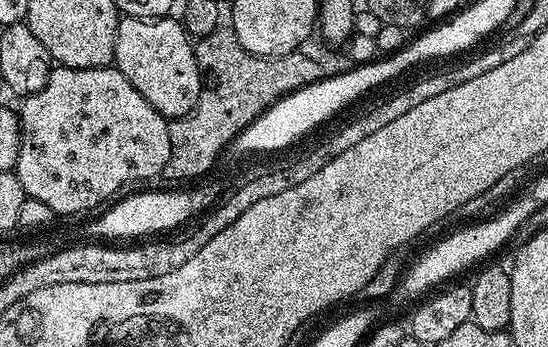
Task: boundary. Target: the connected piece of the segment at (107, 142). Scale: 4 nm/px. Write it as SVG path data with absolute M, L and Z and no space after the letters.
M63 65L51 68L48 75L48 83L44 83L44 87L40 91L36 91L32 96L25 98L21 104L22 138L20 139L20 155L16 166L20 187L26 192L27 197L40 199L40 203L45 203L46 206L52 207L52 211L59 218L70 217L73 213L86 213L89 209L96 208L97 205L100 205L99 207L105 206L115 196L118 188L124 184L146 181L149 177L155 176L157 178L162 174L164 167L168 163L168 155L170 154L170 121L162 117L160 111L156 111L156 107L152 107L152 103L148 103L148 99L144 99L144 95L140 95L140 91L136 91L136 87L132 87L132 83L128 83L128 79L124 79L124 75L117 67L73 69Z

